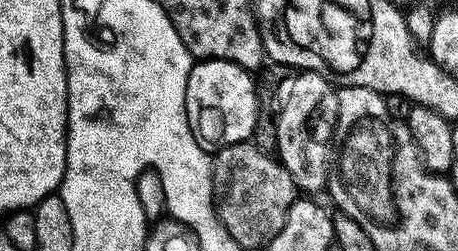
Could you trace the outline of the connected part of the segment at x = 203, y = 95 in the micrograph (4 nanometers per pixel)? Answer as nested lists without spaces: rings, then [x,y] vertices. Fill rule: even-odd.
[[[209,58],[195,63],[190,72],[190,80],[186,80],[186,116],[194,136],[205,148],[219,148],[247,142],[251,139],[256,126],[256,117],[261,114],[260,102],[257,98],[257,79],[249,71],[238,64]]]

